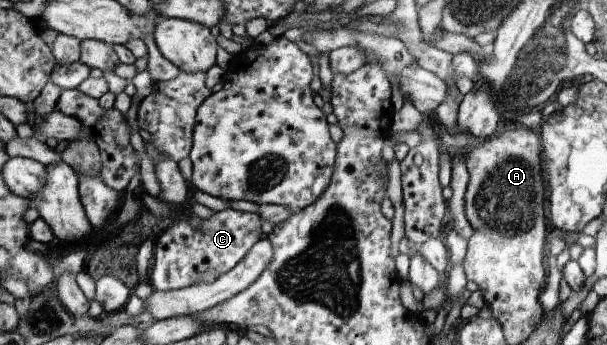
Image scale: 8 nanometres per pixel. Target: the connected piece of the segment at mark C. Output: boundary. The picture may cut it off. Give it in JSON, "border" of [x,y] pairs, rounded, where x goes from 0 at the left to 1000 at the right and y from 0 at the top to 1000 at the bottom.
{"border":[[[381,603],[351,617],[344,635],[331,641],[325,658],[318,658],[311,641],[295,641],[295,646],[282,652],[255,701],[241,814],[252,832],[252,843],[278,846],[321,829],[346,783],[361,800],[369,797],[384,783],[412,733],[412,725],[438,687],[432,670],[432,649],[425,620],[399,617]]]}

